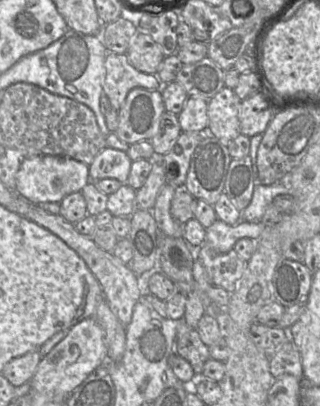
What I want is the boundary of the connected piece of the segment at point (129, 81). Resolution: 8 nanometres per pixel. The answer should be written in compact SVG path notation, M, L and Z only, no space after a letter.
M107 52L105 69L103 93L115 110L121 108L131 89L161 90L163 86L157 75L135 69L129 63L126 54Z

